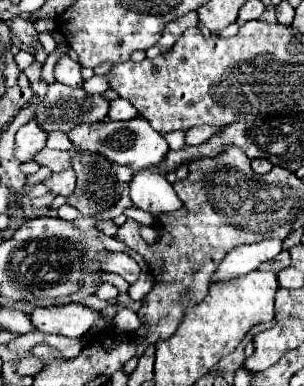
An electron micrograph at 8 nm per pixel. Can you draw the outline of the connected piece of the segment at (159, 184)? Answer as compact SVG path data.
M155 167L133 173L131 201L135 207L139 207L151 215L173 213L183 207L183 203L179 201L179 197L173 191L173 185Z

